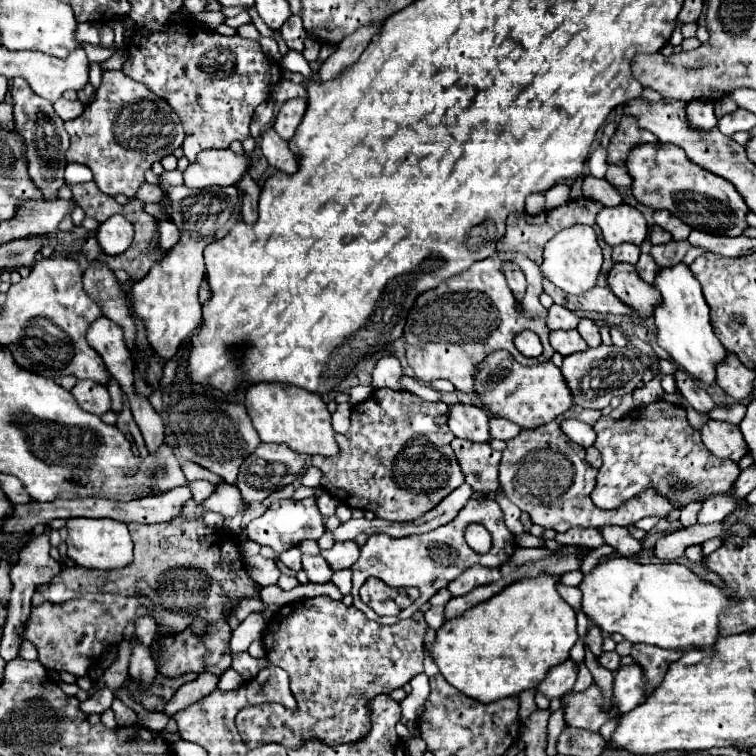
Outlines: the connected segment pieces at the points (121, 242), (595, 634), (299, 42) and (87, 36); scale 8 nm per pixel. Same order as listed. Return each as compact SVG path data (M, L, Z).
M112 215L100 225L100 229L96 231L96 239L104 253L118 255L130 247L134 239L134 227L122 215Z
M590 627L588 633L586 633L586 637L584 637L584 643L590 647L590 651L592 651L596 657L602 655L602 641L604 641L602 631L600 631L598 627Z
M298 15L288 17L288 21L280 27L282 39L286 41L286 45L294 51L302 51L304 49L304 39L306 39L306 31L302 27L302 19L298 19Z
M79 23L78 39L82 39L82 43L92 43L92 45L100 45L100 29L97 24Z

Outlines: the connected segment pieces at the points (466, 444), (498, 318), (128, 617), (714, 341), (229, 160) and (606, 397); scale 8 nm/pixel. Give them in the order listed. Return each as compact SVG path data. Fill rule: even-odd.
M468 439L452 441L458 463L466 475L466 483L484 495L492 495L500 489L498 485L498 461L500 451L490 449L488 443L470 443Z
M516 251L498 252L497 255L486 257L484 261L474 263L470 271L466 271L464 275L456 275L454 279L442 281L440 287L426 291L422 297L416 299L414 307L410 309L404 329L406 359L416 373L416 379L422 383L446 379L458 391L472 395L476 393L474 373L478 365L484 363L484 359L498 349L510 351L520 365L536 365L550 361L554 349L548 343L548 333L550 333L546 325L548 309L542 307L542 303L538 301L540 293L542 293L542 269L534 261L530 261L524 253ZM504 259L516 261L526 275L528 289L522 303L514 301L512 291L506 285L506 279L500 271ZM524 329L538 331L538 337L544 345L540 357L526 357L516 349L514 337ZM450 337L470 337L470 339L456 341Z
M100 593L100 595L78 595L76 599L64 601L64 603L46 603L42 607L34 605L32 601L32 611L30 617L24 625L24 637L36 645L38 649L38 661L50 669L50 671L70 671L72 675L80 677L86 675L88 669L94 665L94 657L100 659L102 653L106 651L106 647L110 645L118 645L120 639L124 637L124 629L128 623L136 621L138 617L144 615L154 615L154 607L146 597L134 595L134 597L122 597L122 595L112 595L112 593Z
M678 263L678 265L672 265L672 267L662 267L652 285L662 295L662 301L654 309L654 319L656 319L656 327L658 327L658 345L662 349L666 349L668 355L672 359L676 359L682 365L682 369L688 371L692 377L700 379L704 385L712 385L714 383L714 365L724 359L726 349L722 347L722 343L718 341L718 337L712 331L710 307L708 307L708 303L702 295L702 287L700 287L698 279L694 277L694 273L690 271L690 267L686 263Z
M206 149L184 171L184 185L192 189L212 185L234 185L248 169L248 155L236 155L230 149Z
M604 343L600 347L590 347L586 351L564 357L562 365L562 373L574 395L574 403L586 409L604 409L606 405L610 405L612 397L624 397L626 393L636 389L642 381L644 369L646 365L638 355L626 357L626 351L622 351L620 347Z

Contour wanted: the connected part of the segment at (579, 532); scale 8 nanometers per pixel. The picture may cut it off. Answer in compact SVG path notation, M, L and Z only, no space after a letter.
M572 527L564 533L558 533L556 541L566 547L574 545L574 547L586 547L586 549L596 549L604 543L600 529L582 529L582 527Z

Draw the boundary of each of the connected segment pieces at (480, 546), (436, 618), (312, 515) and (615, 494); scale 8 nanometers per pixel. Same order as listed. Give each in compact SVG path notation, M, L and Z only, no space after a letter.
M470 525L466 529L466 543L476 551L476 553L488 553L492 547L492 537L486 529L480 525Z
M430 607L430 609L424 613L424 619L426 619L426 623L428 623L430 629L438 631L438 629L442 627L442 623L444 623L442 611L444 611L444 607Z
M314 497L302 499L302 501L280 499L280 501L274 501L262 517L250 521L248 527L246 527L246 537L238 537L238 539L268 545L276 551L276 555L280 555L282 551L286 551L290 547L296 547L304 539L320 539L324 535L324 531L326 529L324 529L324 523L322 523L322 515L318 511L318 505L316 505Z
M664 399L636 407L634 415L622 419L602 415L594 423L594 431L598 435L594 447L602 453L604 465L598 471L598 483L590 497L600 509L614 509L648 487L656 487L660 493L676 499L676 507L684 507L712 493L730 491L734 479L740 475L738 463L712 455L702 443L700 431L688 425L684 407Z

